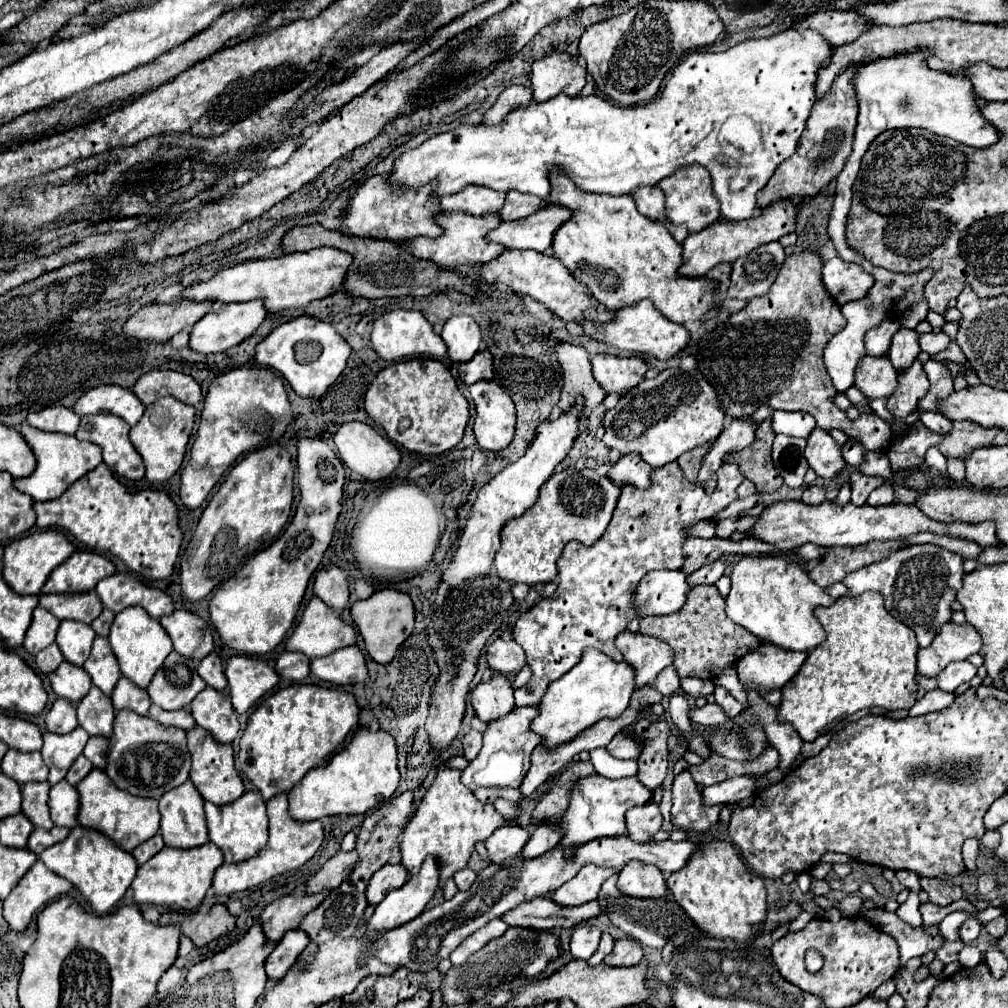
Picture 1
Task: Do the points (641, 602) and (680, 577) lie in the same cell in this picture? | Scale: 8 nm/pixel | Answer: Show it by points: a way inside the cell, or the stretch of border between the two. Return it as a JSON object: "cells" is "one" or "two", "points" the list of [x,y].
{"cells":"one","points":[[649,590]]}

